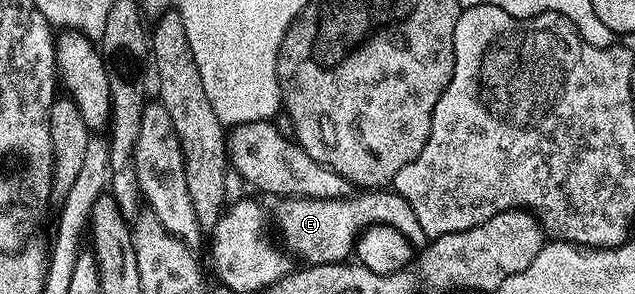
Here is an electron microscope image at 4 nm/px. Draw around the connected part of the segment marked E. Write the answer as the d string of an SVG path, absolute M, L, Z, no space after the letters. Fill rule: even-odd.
M370 188L334 200L282 198L275 204L274 226L280 229L279 241L283 249L297 259L300 257L304 261L301 263L308 266L343 263L347 259L344 257L355 251L360 235L372 226L398 228L398 232L402 232L414 248L423 248L430 241L428 234L422 232L422 224L418 224L418 216L414 216L414 208L410 208L410 204L406 204L406 200L402 200L402 196L391 188Z

